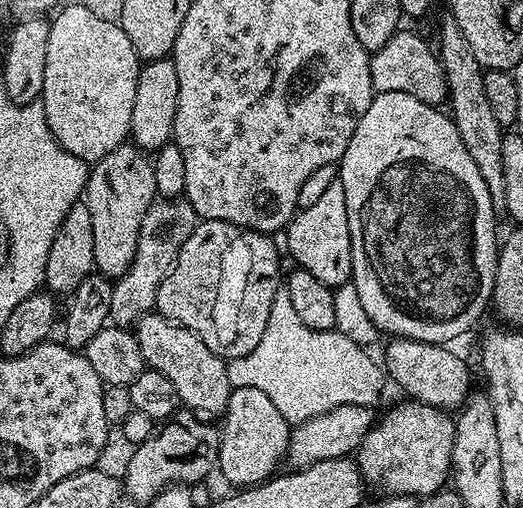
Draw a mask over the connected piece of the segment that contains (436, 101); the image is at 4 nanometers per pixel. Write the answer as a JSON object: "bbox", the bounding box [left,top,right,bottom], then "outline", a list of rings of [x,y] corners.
{"bbox":[369,31,446,106],"outline":[[[398,31],[394,37],[387,39],[379,51],[369,58],[371,67],[371,83],[374,94],[403,91],[407,95],[415,95],[428,105],[440,106],[446,100],[445,73],[441,70],[441,58],[437,56],[434,46],[429,45],[417,33]]]}

